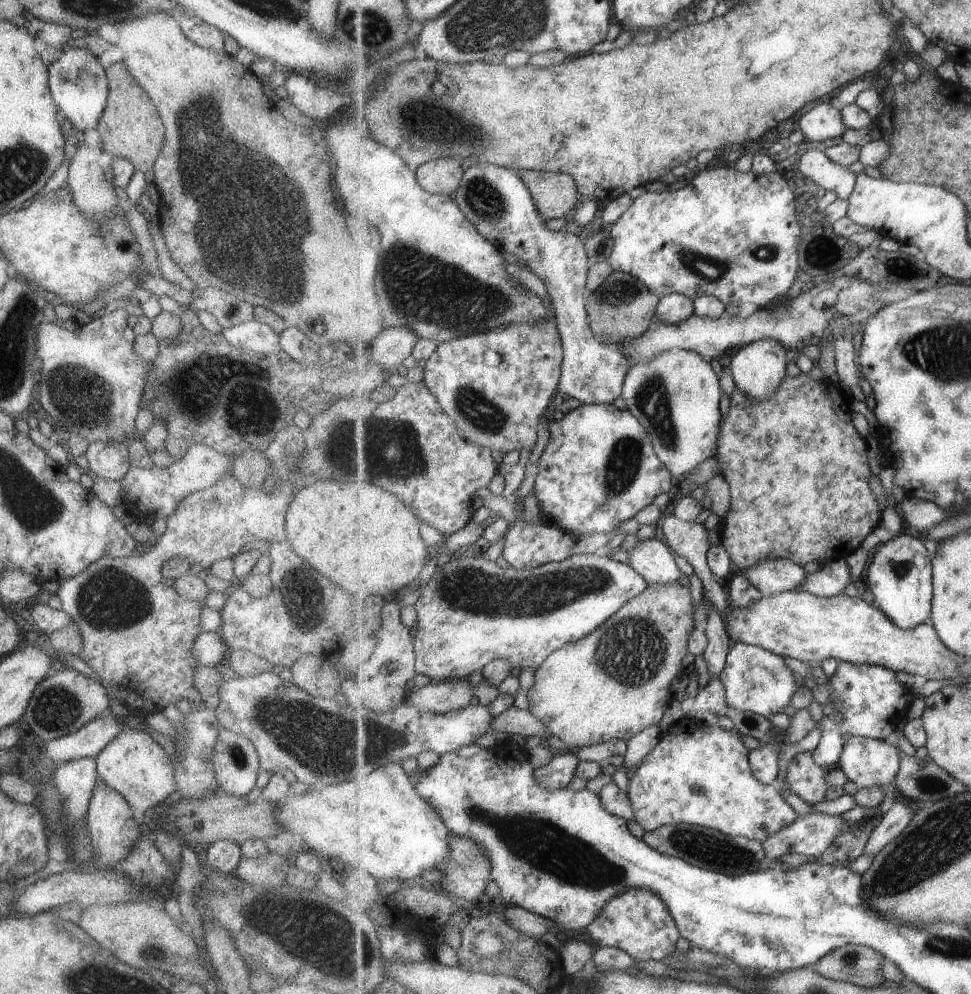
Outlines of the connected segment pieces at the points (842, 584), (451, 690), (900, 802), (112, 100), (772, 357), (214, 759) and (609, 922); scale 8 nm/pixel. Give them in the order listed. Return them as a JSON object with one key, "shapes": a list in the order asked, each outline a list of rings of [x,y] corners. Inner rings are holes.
{"shapes":[[[[841,557],[824,562],[819,570],[807,576],[807,581],[803,582],[797,591],[807,591],[818,597],[831,598],[843,593],[843,590],[852,584],[851,580],[851,568],[845,557]]],[[[484,678],[478,684],[471,684],[467,679],[440,683],[431,681],[424,687],[413,688],[407,695],[407,702],[423,712],[447,714],[467,708],[473,702],[489,706],[501,693],[498,686],[489,684]]],[[[898,797],[881,819],[881,824],[870,835],[864,854],[877,856],[894,838],[901,836],[905,827],[913,820],[913,814],[915,815],[915,810],[911,810],[911,806],[905,804],[903,797]]],[[[115,62],[105,70],[108,95],[96,130],[102,140],[102,149],[113,158],[127,159],[135,170],[151,170],[164,139],[164,126],[155,105],[141,86],[131,78],[123,62]]],[[[763,338],[763,340],[751,342],[745,348],[736,350],[728,358],[726,364],[728,370],[731,371],[736,388],[743,390],[745,394],[749,394],[753,398],[763,400],[763,398],[773,396],[775,392],[779,392],[779,386],[783,384],[785,374],[787,374],[787,363],[792,359],[793,357],[781,342],[777,342],[775,338]]],[[[219,726],[210,763],[219,791],[231,796],[245,796],[260,772],[251,742],[223,726]]],[[[631,888],[613,898],[586,930],[597,946],[621,948],[638,961],[663,961],[677,950],[677,942],[682,937],[667,902],[645,888]]]]}

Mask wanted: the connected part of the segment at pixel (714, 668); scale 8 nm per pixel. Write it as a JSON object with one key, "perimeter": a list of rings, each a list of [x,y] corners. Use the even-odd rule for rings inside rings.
{"perimeter":[[[704,598],[708,618],[703,630],[708,636],[707,650],[704,652],[704,660],[708,665],[710,676],[719,676],[727,666],[727,659],[731,649],[736,645],[734,638],[730,636],[727,622],[721,618],[719,611],[707,598]]]}

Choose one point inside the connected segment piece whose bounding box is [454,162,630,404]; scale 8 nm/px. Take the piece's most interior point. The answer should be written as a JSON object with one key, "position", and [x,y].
{"position":[498,202]}

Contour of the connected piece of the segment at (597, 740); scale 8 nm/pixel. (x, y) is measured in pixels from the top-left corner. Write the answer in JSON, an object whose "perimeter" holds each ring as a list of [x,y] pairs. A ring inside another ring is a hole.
{"perimeter":[[[678,579],[663,585],[649,583],[645,592],[625,602],[598,629],[550,654],[535,673],[534,685],[527,693],[529,710],[553,736],[571,748],[601,744],[610,739],[626,741],[647,726],[658,725],[673,699],[674,681],[685,672],[683,658],[690,653],[689,638],[698,626],[693,618],[694,606],[691,586],[687,583]]]}

